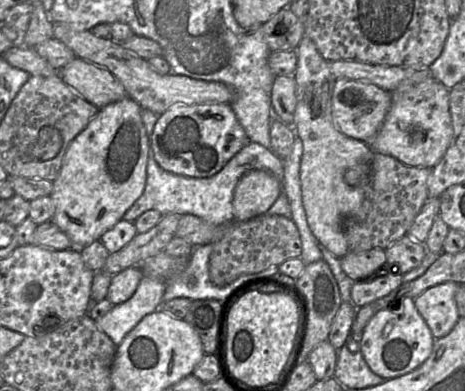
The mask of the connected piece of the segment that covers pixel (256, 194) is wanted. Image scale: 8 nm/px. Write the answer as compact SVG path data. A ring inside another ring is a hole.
M247 172L234 190L233 222L244 222L266 214L282 193L281 182L270 172Z

